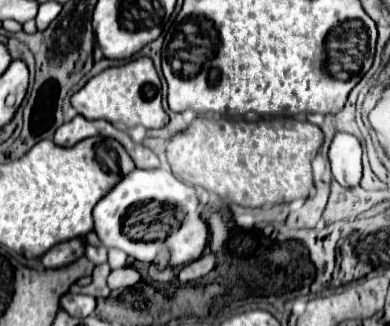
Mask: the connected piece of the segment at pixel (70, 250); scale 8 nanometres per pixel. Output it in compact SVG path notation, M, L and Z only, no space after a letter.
M73 238L73 240L67 240L67 242L61 242L57 246L53 246L43 258L41 258L41 264L45 268L61 268L61 266L67 266L71 262L75 262L85 250L85 244L81 238Z

